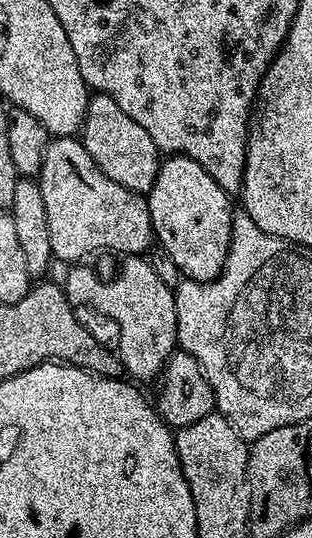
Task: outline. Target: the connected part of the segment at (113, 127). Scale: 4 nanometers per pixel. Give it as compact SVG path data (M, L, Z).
M93 92L89 96L82 140L90 159L94 159L96 166L110 179L114 179L114 183L122 183L122 187L141 195L148 194L154 187L162 154L154 139L150 139L146 130L138 127L138 123L134 123L134 119L130 119L130 115L126 115L126 111L122 111L122 107L110 99L110 95Z

